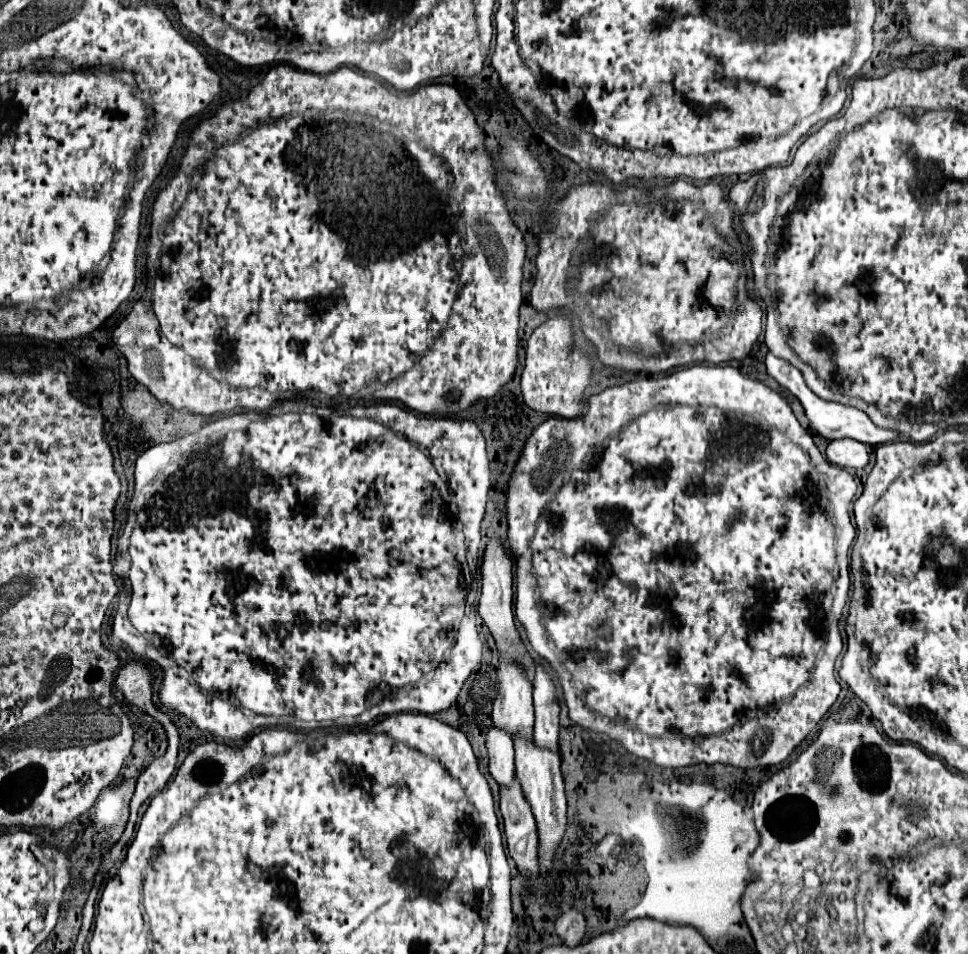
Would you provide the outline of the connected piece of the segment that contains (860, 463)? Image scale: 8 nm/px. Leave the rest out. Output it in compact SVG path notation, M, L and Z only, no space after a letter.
M837 439L827 445L827 459L843 469L863 469L869 463L869 449L853 439Z

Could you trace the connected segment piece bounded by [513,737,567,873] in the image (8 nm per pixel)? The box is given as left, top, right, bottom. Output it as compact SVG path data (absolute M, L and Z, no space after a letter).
M515 737L515 767L517 767L517 777L521 781L525 799L529 801L535 821L537 821L537 831L539 831L539 867L541 873L549 873L553 867L553 853L557 845L563 839L565 833L565 811L567 811L567 801L565 801L565 791L563 791L563 775L561 775L561 757L555 751L549 751L545 747L537 747L535 739L525 739L525 737Z

